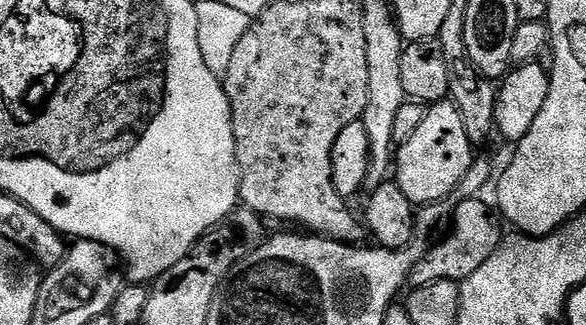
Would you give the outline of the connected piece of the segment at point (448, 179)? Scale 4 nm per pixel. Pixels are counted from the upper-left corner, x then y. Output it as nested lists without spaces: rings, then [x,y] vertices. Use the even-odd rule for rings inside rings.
[[[451,102],[430,105],[423,113],[421,126],[413,130],[408,140],[398,145],[395,156],[393,183],[413,206],[437,204],[458,189],[461,178],[473,159],[473,145],[467,137],[463,113]]]

